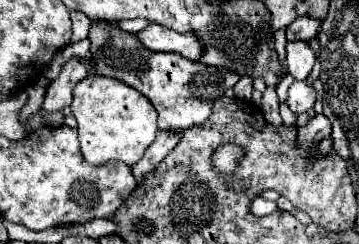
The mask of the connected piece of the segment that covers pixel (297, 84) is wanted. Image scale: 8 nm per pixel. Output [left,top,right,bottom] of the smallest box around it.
[287,81,315,115]

